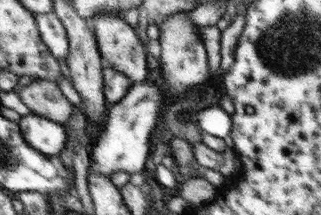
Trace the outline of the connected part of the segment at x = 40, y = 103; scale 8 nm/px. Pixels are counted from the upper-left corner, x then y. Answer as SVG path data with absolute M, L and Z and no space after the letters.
M37 79L21 87L17 92L20 102L35 116L56 123L65 123L73 109L55 81Z

